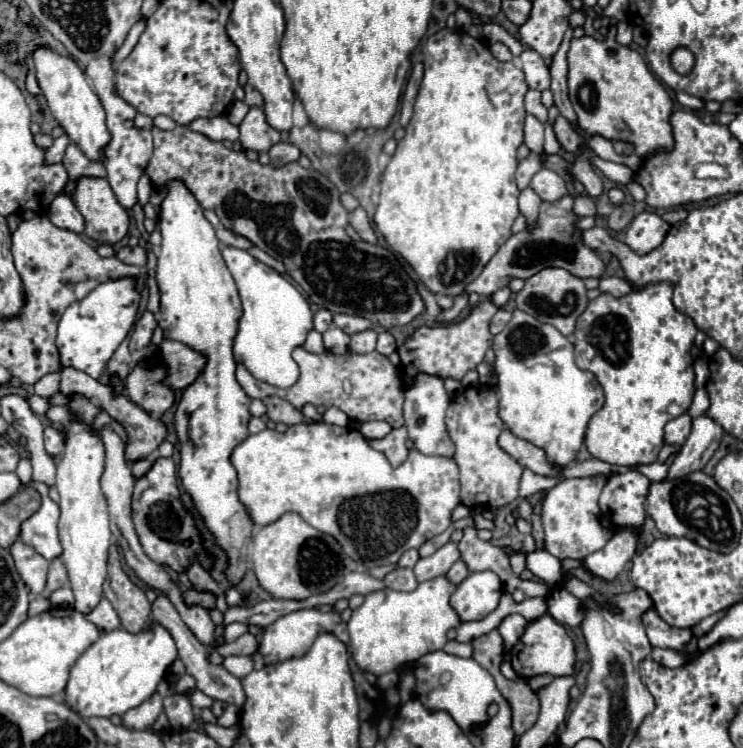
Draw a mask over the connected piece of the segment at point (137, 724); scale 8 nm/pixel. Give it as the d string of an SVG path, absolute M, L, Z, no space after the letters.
M153 694L149 700L145 700L141 706L125 712L121 716L121 722L125 728L135 730L147 730L153 726L155 718L163 712L163 698L159 694Z

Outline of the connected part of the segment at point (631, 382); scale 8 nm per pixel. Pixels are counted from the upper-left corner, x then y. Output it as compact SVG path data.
M659 282L643 288L641 292L631 292L623 298L611 294L599 294L591 300L579 316L573 332L575 342L575 362L581 370L595 374L605 392L605 404L595 412L587 424L585 446L587 450L609 464L633 466L633 464L651 464L657 460L659 450L663 448L663 428L675 416L681 416L691 406L695 394L695 374L691 346L697 334L695 322L677 312L671 302L673 286L669 282Z

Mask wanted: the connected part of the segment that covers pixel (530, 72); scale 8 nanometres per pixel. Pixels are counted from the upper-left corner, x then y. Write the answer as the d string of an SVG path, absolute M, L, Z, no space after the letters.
M525 48L519 58L521 58L521 70L525 72L525 80L527 80L529 88L533 88L533 90L549 88L551 78L549 78L549 70L547 70L543 58L531 48Z

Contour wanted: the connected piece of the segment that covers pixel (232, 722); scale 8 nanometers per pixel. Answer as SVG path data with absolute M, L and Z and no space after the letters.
M227 706L223 716L217 718L217 724L223 726L223 728L231 728L231 726L237 726L239 724L239 708L235 706Z

